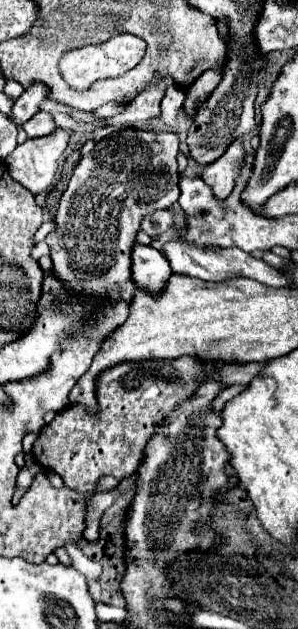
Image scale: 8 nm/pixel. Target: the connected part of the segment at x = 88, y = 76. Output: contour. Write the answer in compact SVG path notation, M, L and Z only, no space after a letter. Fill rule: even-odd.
M119 33L101 45L85 45L81 49L71 49L71 53L65 53L61 57L59 69L71 89L85 91L99 79L111 79L127 73L143 59L143 55L145 55L145 41L141 41L141 37L131 33Z

